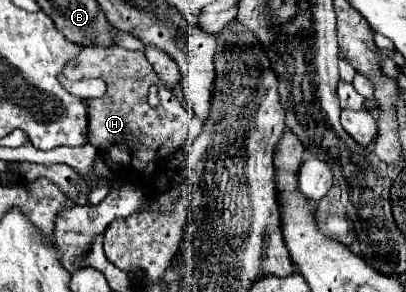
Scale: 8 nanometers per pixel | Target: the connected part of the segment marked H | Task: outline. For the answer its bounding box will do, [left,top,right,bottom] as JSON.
[64,44,192,180]

